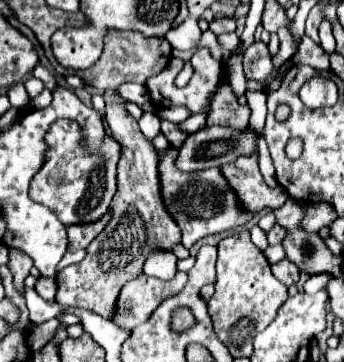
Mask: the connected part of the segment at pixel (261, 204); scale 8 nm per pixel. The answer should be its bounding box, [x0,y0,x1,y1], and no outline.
[221,155,289,211]

